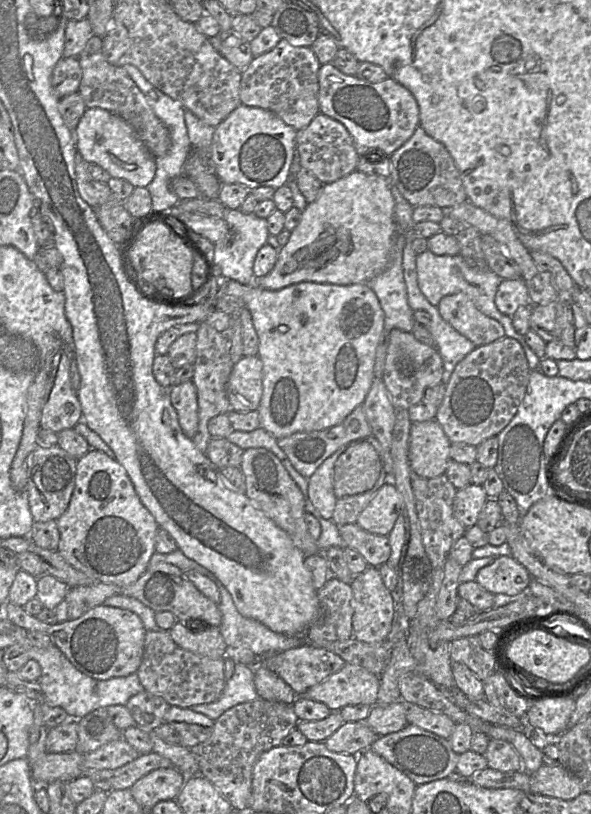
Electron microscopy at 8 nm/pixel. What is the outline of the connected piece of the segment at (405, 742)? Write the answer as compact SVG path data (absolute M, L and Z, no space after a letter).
M408 724L398 732L379 737L370 749L408 776L417 786L456 776L459 755L453 751L449 740L415 725Z

